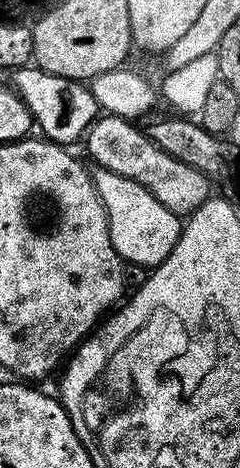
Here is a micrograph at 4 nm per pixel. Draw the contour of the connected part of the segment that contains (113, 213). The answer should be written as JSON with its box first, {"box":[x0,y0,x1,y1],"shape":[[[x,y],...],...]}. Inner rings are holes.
{"box":[93,167,183,270],"shape":[[[94,167],[93,185],[105,207],[111,242],[122,261],[138,264],[148,270],[169,257],[183,227],[179,217],[161,205],[139,182],[120,177],[107,168]]]}

